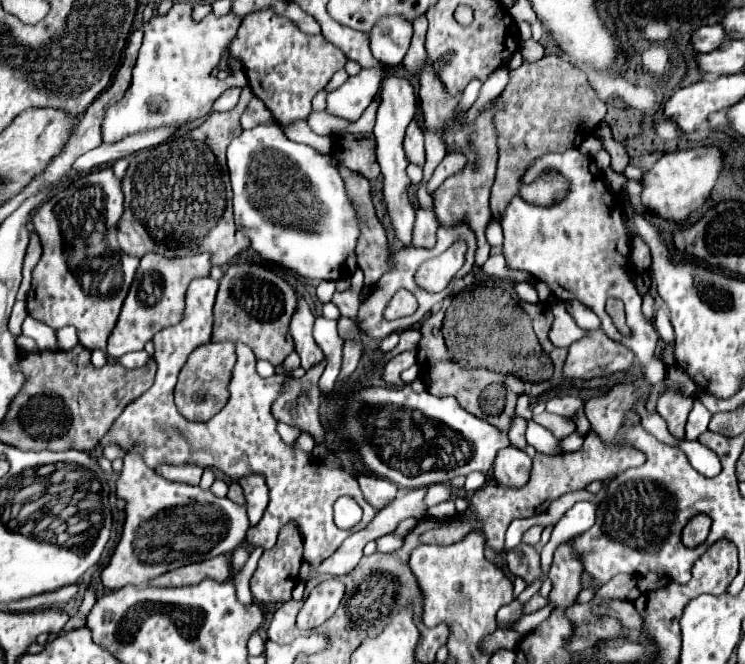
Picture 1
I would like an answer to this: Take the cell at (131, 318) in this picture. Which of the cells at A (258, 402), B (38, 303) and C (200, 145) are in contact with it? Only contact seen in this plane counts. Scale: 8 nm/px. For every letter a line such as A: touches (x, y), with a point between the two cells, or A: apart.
A: touches (184, 307)
B: touches (121, 308)
C: touches (180, 255)

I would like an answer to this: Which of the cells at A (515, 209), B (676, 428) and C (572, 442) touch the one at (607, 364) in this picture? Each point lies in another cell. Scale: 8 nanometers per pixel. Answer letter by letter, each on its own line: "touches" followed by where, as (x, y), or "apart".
A: touches (619, 342)
B: apart
C: apart

